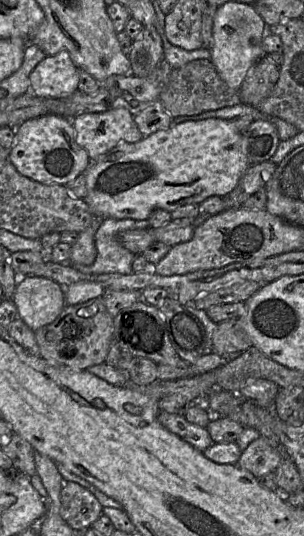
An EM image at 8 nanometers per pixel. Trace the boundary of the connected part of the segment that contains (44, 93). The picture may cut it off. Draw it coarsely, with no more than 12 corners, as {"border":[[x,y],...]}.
{"border":[[66,50],[46,56],[30,73],[38,97],[66,98],[78,71]]}

